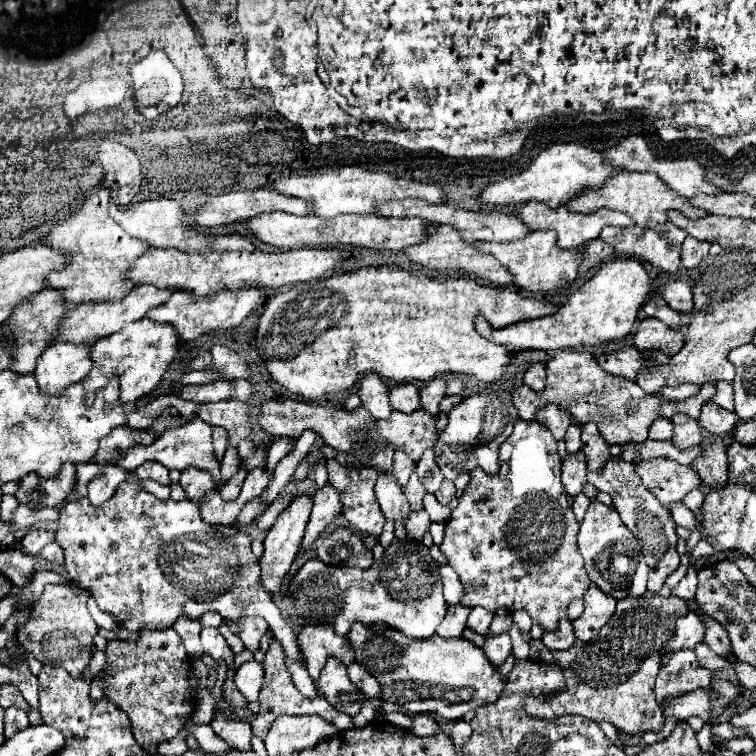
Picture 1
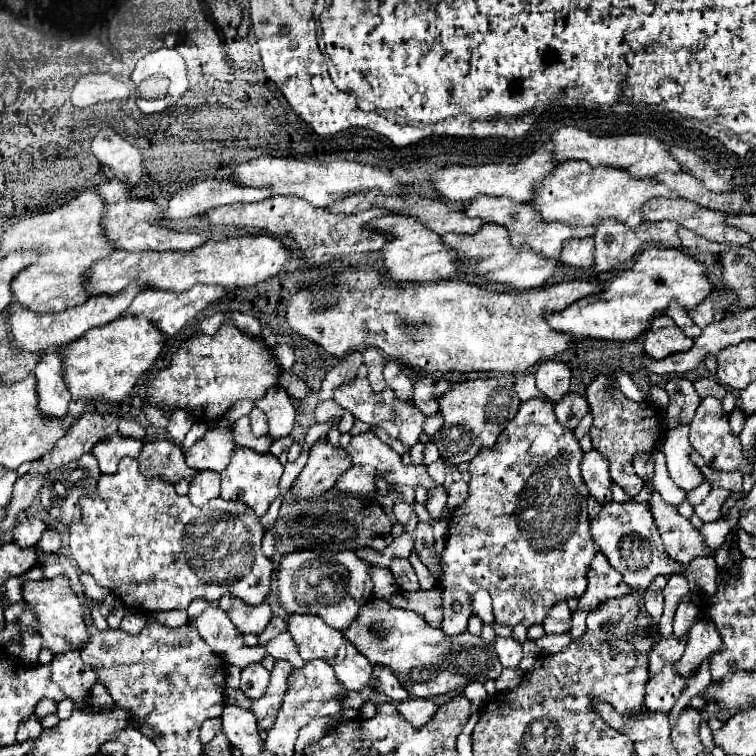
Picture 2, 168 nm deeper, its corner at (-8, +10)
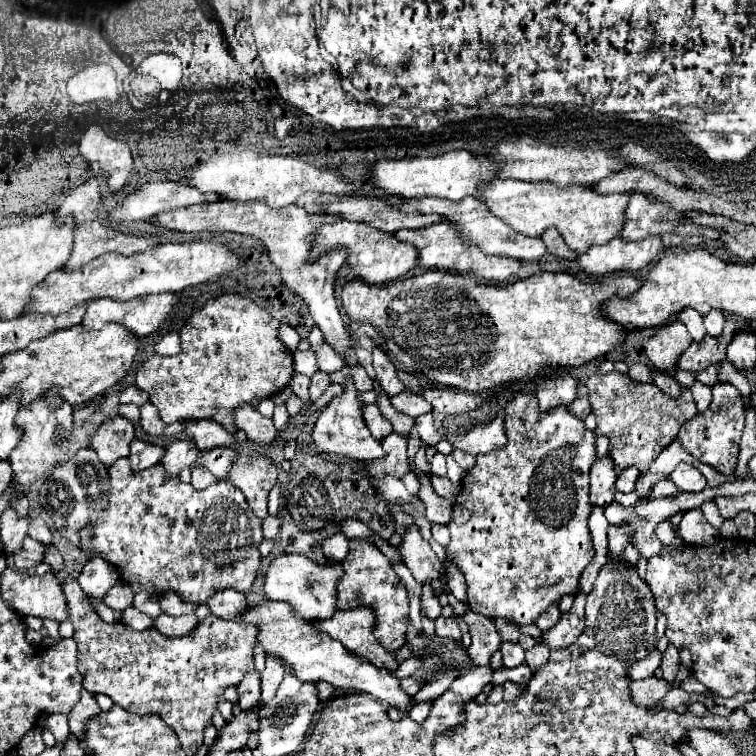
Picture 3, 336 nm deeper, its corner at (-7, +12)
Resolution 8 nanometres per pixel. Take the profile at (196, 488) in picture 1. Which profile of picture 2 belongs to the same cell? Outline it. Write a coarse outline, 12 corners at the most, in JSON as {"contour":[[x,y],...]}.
{"contour":[[227,422],[193,444],[187,464],[221,472],[235,452]]}

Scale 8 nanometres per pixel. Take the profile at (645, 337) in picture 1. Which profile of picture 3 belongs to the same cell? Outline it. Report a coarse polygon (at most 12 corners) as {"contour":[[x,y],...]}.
{"contour":[[678,320],[662,326],[646,344],[646,356],[662,372],[676,370],[692,344]]}

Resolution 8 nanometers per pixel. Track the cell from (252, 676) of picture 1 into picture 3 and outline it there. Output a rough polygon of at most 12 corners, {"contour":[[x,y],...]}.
{"contour":[[260,672],[238,684],[238,706],[248,712],[260,702]]}

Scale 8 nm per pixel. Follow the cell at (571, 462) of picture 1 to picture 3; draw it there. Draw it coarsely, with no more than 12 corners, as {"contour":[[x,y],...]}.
{"contour":[[598,458],[590,472],[590,502],[602,508],[616,494],[612,460]]}

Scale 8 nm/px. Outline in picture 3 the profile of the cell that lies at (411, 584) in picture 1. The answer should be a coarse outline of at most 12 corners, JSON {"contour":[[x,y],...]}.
{"contour":[[282,554],[266,572],[268,600],[294,616],[326,620],[336,612],[336,562],[320,568]]}

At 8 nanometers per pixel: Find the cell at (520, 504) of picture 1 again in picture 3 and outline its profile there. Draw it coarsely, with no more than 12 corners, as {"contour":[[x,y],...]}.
{"contour":[[508,402],[448,522],[468,606],[534,624],[594,558],[596,434]]}

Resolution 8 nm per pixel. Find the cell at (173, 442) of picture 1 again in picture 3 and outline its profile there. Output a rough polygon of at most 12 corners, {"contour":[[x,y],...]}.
{"contour":[[242,450],[230,472],[252,512],[268,516],[268,494],[276,484],[276,464]]}

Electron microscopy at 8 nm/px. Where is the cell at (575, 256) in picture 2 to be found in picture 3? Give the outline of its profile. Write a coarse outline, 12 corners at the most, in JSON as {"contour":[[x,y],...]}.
{"contour":[[558,228],[542,234],[546,250],[556,258],[574,260],[574,252],[566,248]]}

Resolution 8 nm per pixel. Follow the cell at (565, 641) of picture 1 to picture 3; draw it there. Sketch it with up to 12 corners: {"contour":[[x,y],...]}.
{"contour":[[552,604],[538,622],[542,632],[552,628],[560,618],[558,604]]}

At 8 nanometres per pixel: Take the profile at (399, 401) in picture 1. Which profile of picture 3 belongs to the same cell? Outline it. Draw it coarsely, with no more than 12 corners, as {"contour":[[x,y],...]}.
{"contour":[[374,348],[376,382],[388,396],[402,392],[394,364]]}

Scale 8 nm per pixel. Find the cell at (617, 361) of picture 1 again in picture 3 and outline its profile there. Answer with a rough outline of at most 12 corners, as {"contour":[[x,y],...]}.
{"contour":[[728,318],[722,336],[692,342],[680,356],[678,370],[700,372],[726,358],[736,330]]}

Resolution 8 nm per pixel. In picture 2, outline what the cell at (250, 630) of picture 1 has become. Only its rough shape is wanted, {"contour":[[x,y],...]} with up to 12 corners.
{"contour":[[223,596],[221,610],[241,634],[261,634],[273,616],[269,604],[247,606]]}

